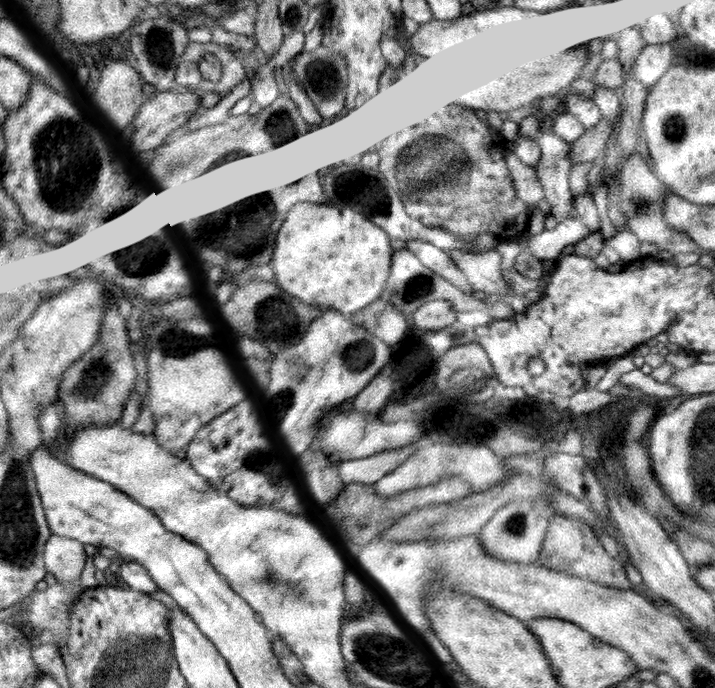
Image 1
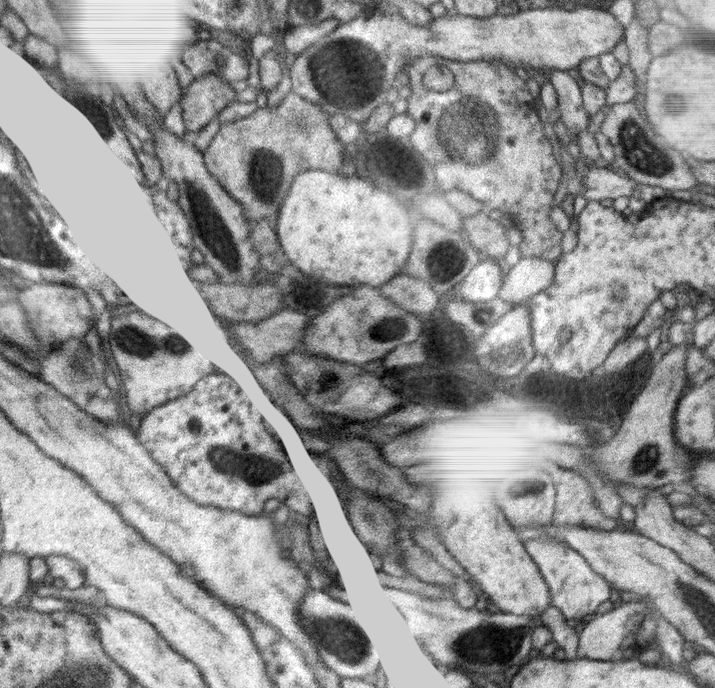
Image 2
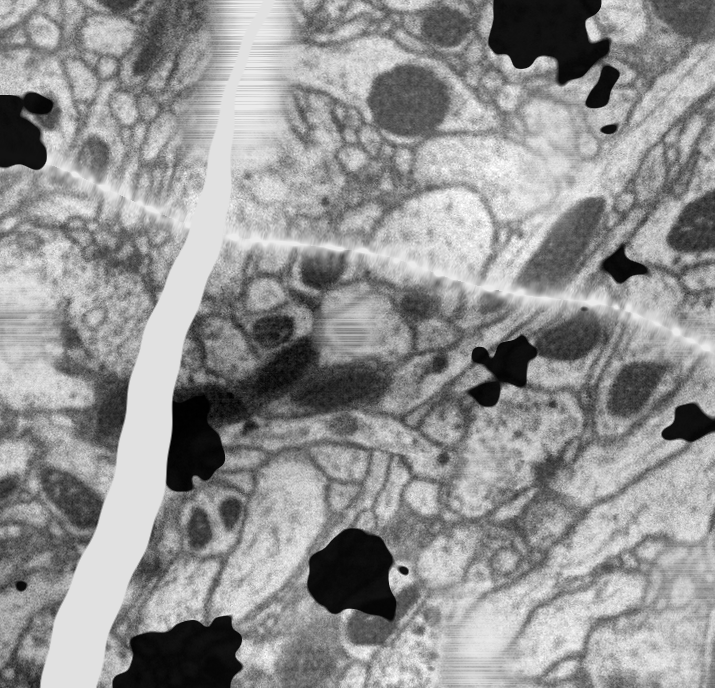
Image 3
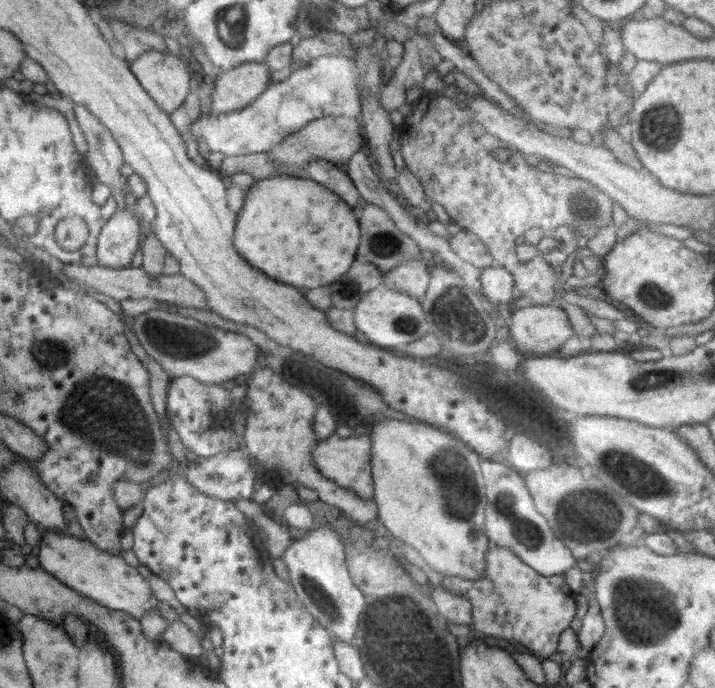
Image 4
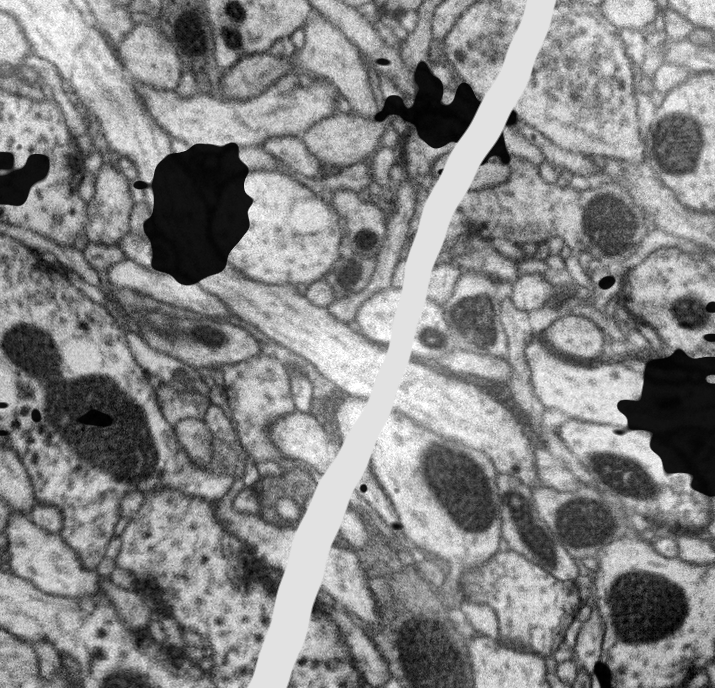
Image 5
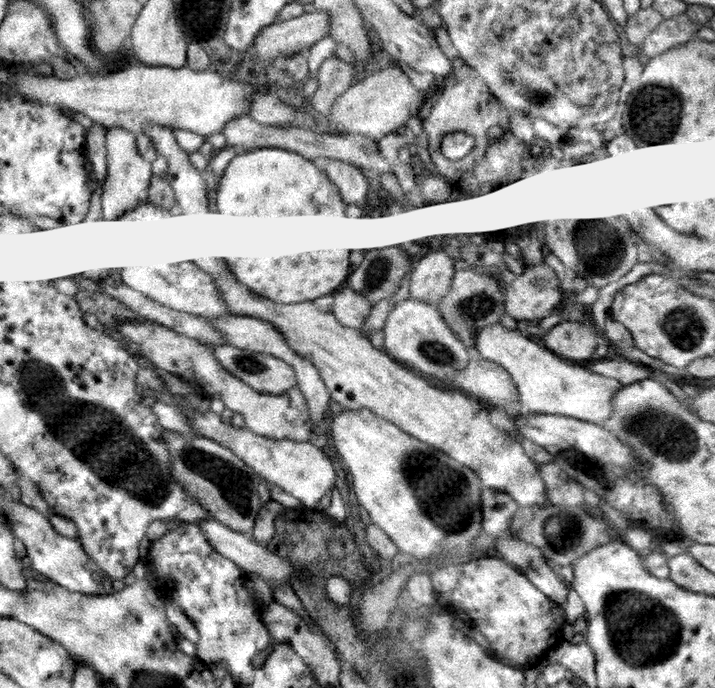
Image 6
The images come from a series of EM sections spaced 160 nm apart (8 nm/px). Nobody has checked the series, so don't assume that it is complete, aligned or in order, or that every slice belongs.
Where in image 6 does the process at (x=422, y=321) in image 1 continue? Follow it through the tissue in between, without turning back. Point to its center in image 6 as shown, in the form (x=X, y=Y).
(x=538, y=292)

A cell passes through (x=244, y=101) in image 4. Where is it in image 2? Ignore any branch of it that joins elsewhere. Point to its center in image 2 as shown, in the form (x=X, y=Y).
(x=199, y=105)

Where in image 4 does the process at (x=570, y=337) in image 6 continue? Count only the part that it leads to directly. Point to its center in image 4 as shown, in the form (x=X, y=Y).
(x=540, y=330)

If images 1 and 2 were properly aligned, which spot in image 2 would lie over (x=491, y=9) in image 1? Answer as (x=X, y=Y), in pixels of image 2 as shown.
(x=539, y=8)

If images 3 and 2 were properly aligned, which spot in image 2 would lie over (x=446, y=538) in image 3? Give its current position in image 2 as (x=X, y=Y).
(x=256, y=542)

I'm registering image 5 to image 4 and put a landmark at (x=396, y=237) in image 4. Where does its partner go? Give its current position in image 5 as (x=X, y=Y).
(x=388, y=240)

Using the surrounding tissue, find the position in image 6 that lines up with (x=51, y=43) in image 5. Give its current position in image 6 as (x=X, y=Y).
(x=60, y=38)

